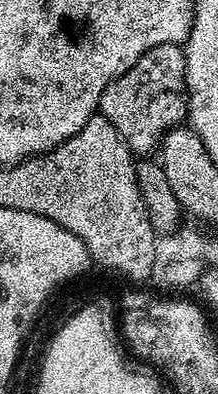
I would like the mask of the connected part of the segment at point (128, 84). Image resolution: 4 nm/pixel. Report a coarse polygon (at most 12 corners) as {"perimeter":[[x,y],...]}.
{"perimeter":[[148,50],[102,92],[135,157],[187,119],[186,53]]}

